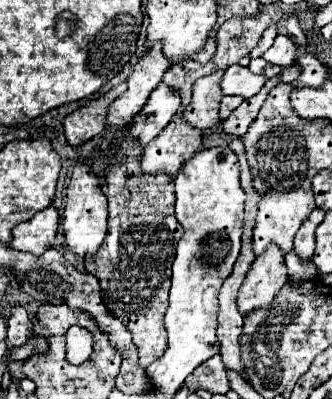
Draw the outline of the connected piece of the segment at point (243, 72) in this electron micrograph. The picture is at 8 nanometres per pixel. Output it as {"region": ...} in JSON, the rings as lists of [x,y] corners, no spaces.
{"region":[[[234,64],[224,72],[220,86],[222,86],[222,94],[250,98],[250,96],[260,92],[264,82],[266,82],[264,76],[256,76],[248,68],[244,68],[240,64]]]}

